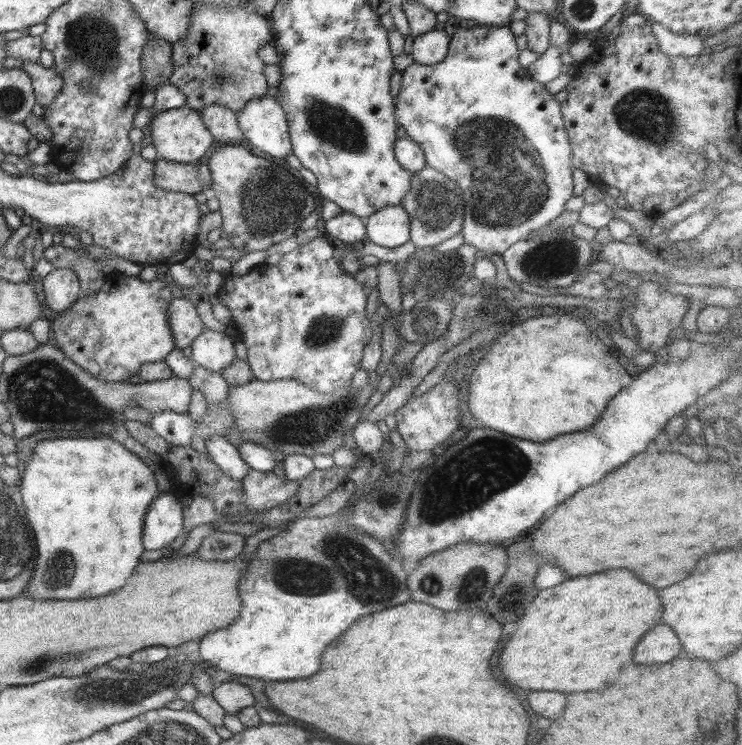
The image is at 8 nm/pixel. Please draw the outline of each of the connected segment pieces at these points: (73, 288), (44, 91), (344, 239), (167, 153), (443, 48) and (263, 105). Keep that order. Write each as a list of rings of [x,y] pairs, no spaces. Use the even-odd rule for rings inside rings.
[[[55,268],[42,278],[44,308],[50,317],[66,311],[78,299],[80,284],[70,268]]]
[[[21,60],[21,70],[23,70],[31,81],[34,102],[39,104],[43,110],[53,103],[57,93],[61,91],[61,78],[55,73],[53,68],[43,68],[38,62],[32,63]]]
[[[342,212],[325,222],[320,222],[322,234],[332,237],[337,246],[357,242],[365,236],[364,220]]]
[[[185,105],[177,109],[155,112],[149,120],[149,134],[157,158],[174,163],[198,164],[216,145],[203,125],[199,112]]]
[[[441,26],[424,32],[412,40],[411,56],[413,62],[421,66],[435,66],[445,58],[449,39]]]
[[[261,96],[253,98],[251,102],[245,102],[245,108],[235,113],[237,127],[245,138],[245,145],[251,150],[261,154],[269,154],[273,158],[283,158],[291,152],[291,144],[288,136],[287,122],[283,110],[273,97]]]

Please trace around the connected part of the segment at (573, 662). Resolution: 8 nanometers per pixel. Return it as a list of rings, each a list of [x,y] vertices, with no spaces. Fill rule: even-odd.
[[[605,570],[583,578],[565,580],[553,588],[541,590],[517,620],[517,630],[503,644],[497,668],[503,678],[523,690],[545,692],[585,692],[599,690],[619,672],[619,666],[633,654],[633,646],[643,632],[661,623],[657,594],[627,570]]]

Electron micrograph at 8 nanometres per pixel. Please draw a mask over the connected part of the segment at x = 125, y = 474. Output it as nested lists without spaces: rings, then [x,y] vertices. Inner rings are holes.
[[[63,438],[63,440],[43,440],[39,442],[30,454],[29,461],[21,465],[20,479],[17,486],[20,489],[22,506],[25,506],[25,516],[29,520],[29,526],[33,530],[35,548],[37,548],[37,562],[33,568],[33,574],[24,586],[22,594],[31,600],[81,600],[81,598],[93,598],[93,596],[112,593],[121,588],[131,574],[131,570],[140,564],[140,555],[145,551],[155,551],[175,540],[181,534],[183,522],[183,506],[171,492],[160,492],[156,487],[153,472],[129,450],[112,438]]]

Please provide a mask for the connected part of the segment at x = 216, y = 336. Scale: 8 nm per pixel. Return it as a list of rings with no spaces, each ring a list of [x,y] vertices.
[[[204,328],[191,342],[190,360],[220,374],[235,359],[234,342],[223,332]]]

